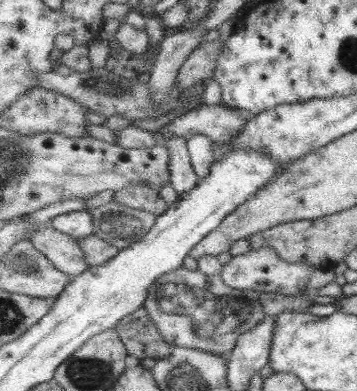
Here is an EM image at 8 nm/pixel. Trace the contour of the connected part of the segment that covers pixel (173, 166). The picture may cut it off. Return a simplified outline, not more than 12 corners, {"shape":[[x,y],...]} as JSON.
{"shape":[[183,136],[162,142],[170,149],[171,186],[190,192],[199,183]]}

